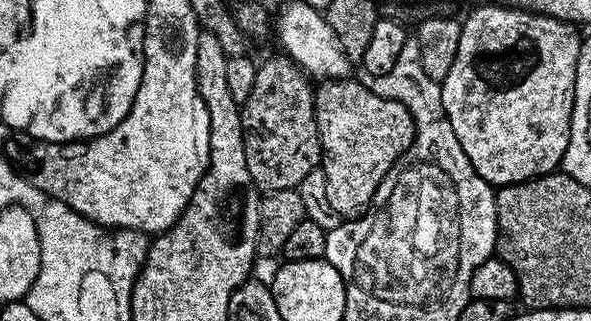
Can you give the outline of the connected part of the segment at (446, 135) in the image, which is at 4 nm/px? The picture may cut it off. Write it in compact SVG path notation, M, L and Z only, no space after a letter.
M407 39L404 43L404 51L400 51L400 59L396 63L396 67L392 67L392 71L388 71L388 75L373 78L372 88L376 95L398 101L404 107L408 107L408 111L412 115L412 119L414 120L414 141L406 148L404 157L426 157L426 155L432 155L430 151L436 151L436 159L454 177L454 181L458 185L458 191L460 191L460 213L462 213L462 225L464 225L464 229L452 229L452 233L448 233L450 237L446 237L446 239L454 239L456 241L458 237L464 235L460 259L462 259L464 269L468 269L468 271L474 273L476 267L480 267L480 263L484 263L490 257L495 256L496 253L494 244L498 238L498 220L496 219L496 203L494 202L495 190L492 188L490 182L484 180L475 171L468 159L468 155L464 155L464 147L460 147L460 139L456 139L456 131L452 131L452 123L448 123L448 119L446 118L444 103L442 102L441 84L428 79L424 67L418 62L419 59L420 47L417 40Z

